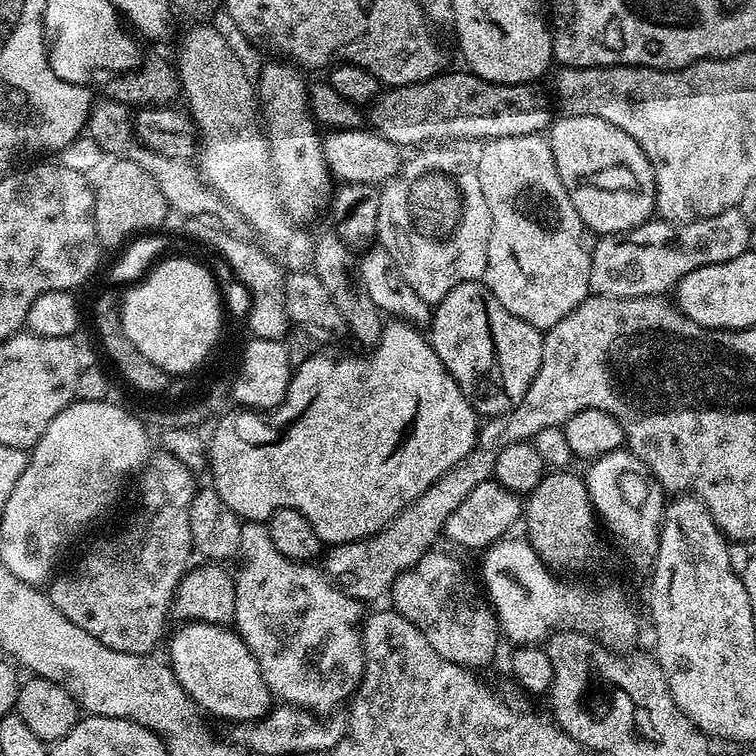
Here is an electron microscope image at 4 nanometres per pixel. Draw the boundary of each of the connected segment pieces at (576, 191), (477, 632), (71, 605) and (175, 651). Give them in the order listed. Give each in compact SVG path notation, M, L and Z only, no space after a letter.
M569 116L553 119L546 132L558 178L574 202L574 210L582 218L589 233L609 236L615 232L629 232L648 223L656 212L656 175L650 158L614 122L593 116Z
M439 550L427 552L418 563L403 572L393 582L391 600L391 607L400 612L402 618L414 622L414 626L418 626L422 634L426 634L426 642L430 642L430 646L434 646L434 650L438 650L442 658L461 664L463 668L469 670L480 670L483 664L488 664L495 658L496 647L499 646L500 640L502 641L500 621L497 620L495 611L486 599L481 585L476 585L475 578L468 573L467 566L458 557Z
M168 451L158 452L139 473L140 513L129 522L128 529L94 545L77 562L73 572L68 572L65 576L57 575L46 588L50 602L54 602L54 606L58 606L58 610L62 610L62 614L66 614L66 618L70 618L74 626L82 626L82 630L86 630L90 638L98 638L98 642L102 642L102 646L110 650L139 656L157 651L156 643L164 632L164 623L170 620L173 595L190 567L188 559L194 556L190 534L190 506L198 491L195 480L197 477Z
M184 622L179 625L180 629L172 636L168 644L167 663L172 672L178 678L182 690L201 713L217 716L220 720L235 722L237 724L248 724L251 720L262 720L274 707L274 697L271 690L266 686L262 678L262 670L254 658L254 654L246 646L246 642L240 633L231 627L222 624L202 624L199 622Z

